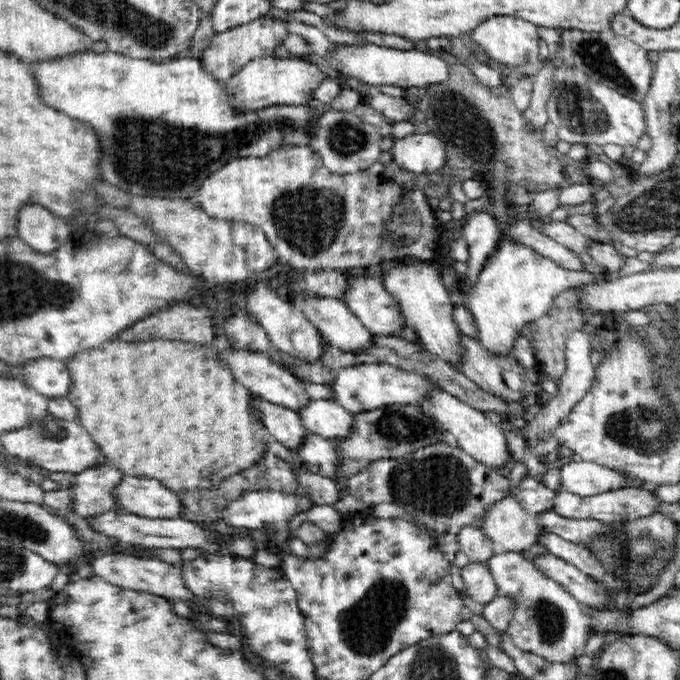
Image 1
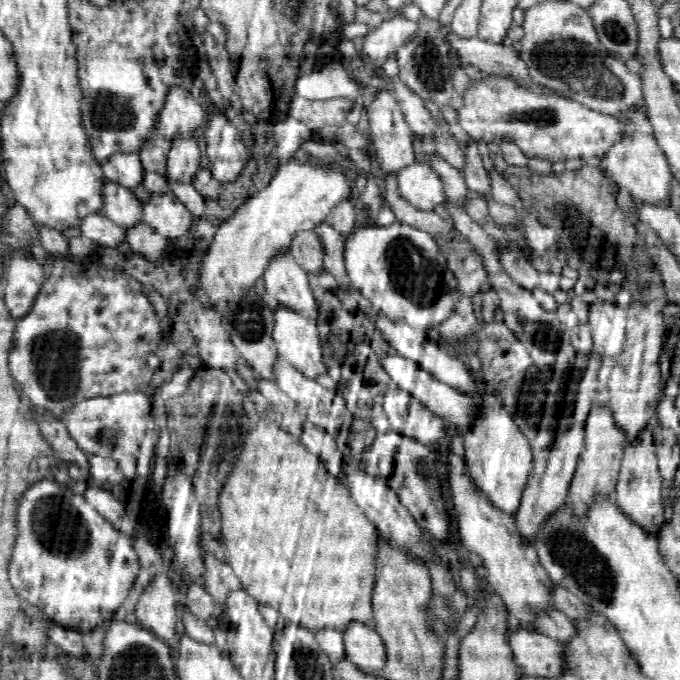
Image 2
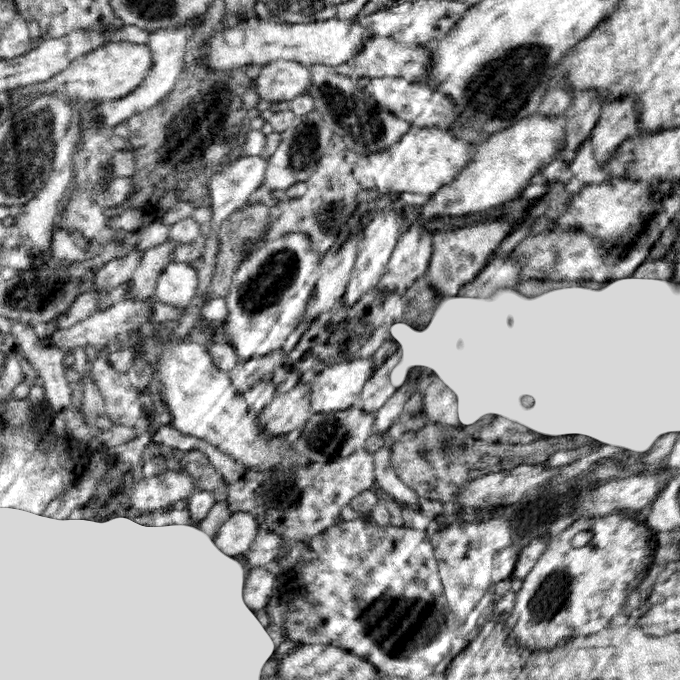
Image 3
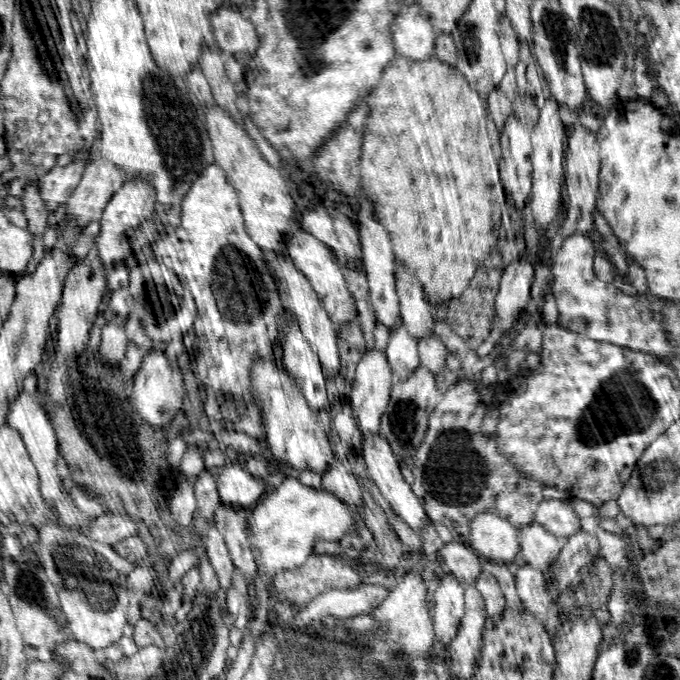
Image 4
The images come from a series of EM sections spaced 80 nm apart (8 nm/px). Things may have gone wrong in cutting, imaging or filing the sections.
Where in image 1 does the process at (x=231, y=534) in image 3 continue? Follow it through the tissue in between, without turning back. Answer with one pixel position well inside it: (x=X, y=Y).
(x=512, y=529)

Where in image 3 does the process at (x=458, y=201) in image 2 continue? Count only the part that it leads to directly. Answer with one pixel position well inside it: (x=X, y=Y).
(x=153, y=260)

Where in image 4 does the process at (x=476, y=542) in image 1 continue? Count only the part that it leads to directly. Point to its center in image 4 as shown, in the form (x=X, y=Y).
(x=514, y=506)

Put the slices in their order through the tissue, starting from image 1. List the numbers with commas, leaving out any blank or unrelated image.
1, 4, 3, 2

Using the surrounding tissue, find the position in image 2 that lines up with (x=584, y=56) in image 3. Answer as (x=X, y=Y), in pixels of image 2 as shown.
(x=594, y=628)

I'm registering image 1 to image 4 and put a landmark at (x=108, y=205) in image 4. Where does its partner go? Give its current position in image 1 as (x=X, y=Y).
(x=246, y=66)

